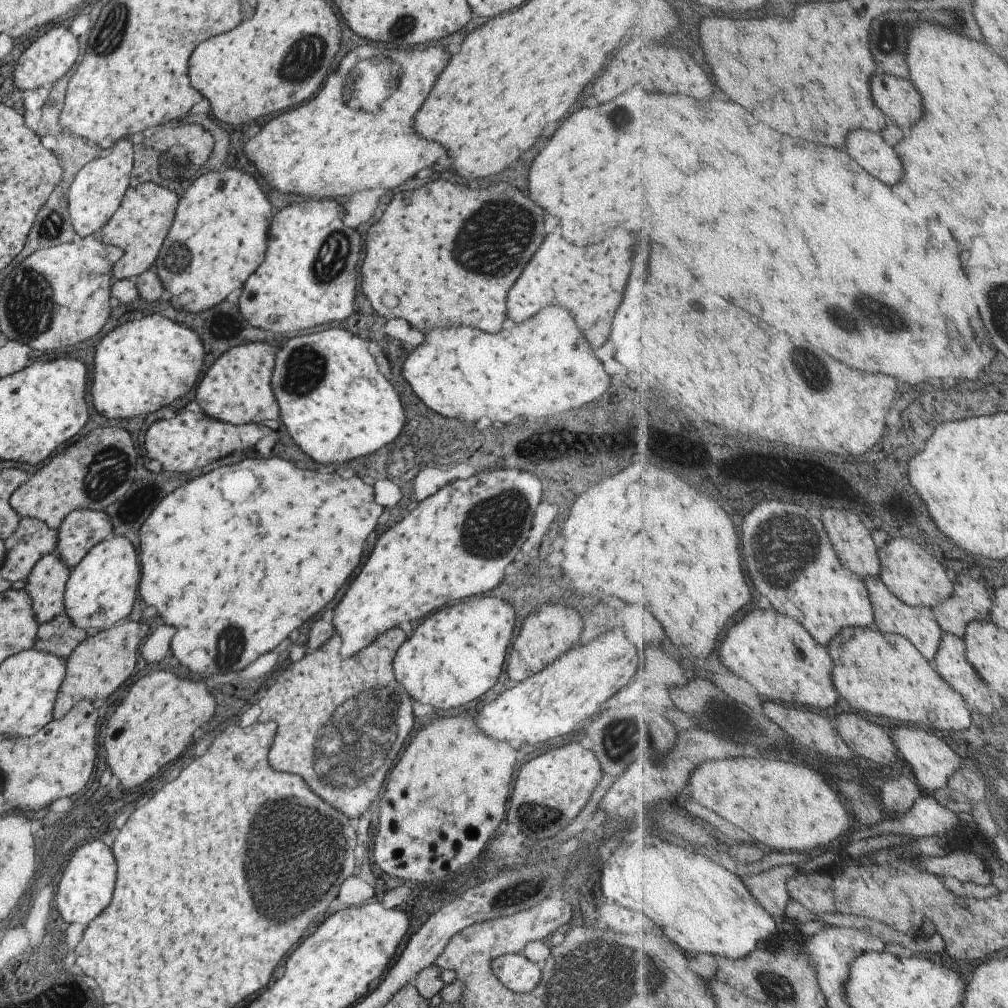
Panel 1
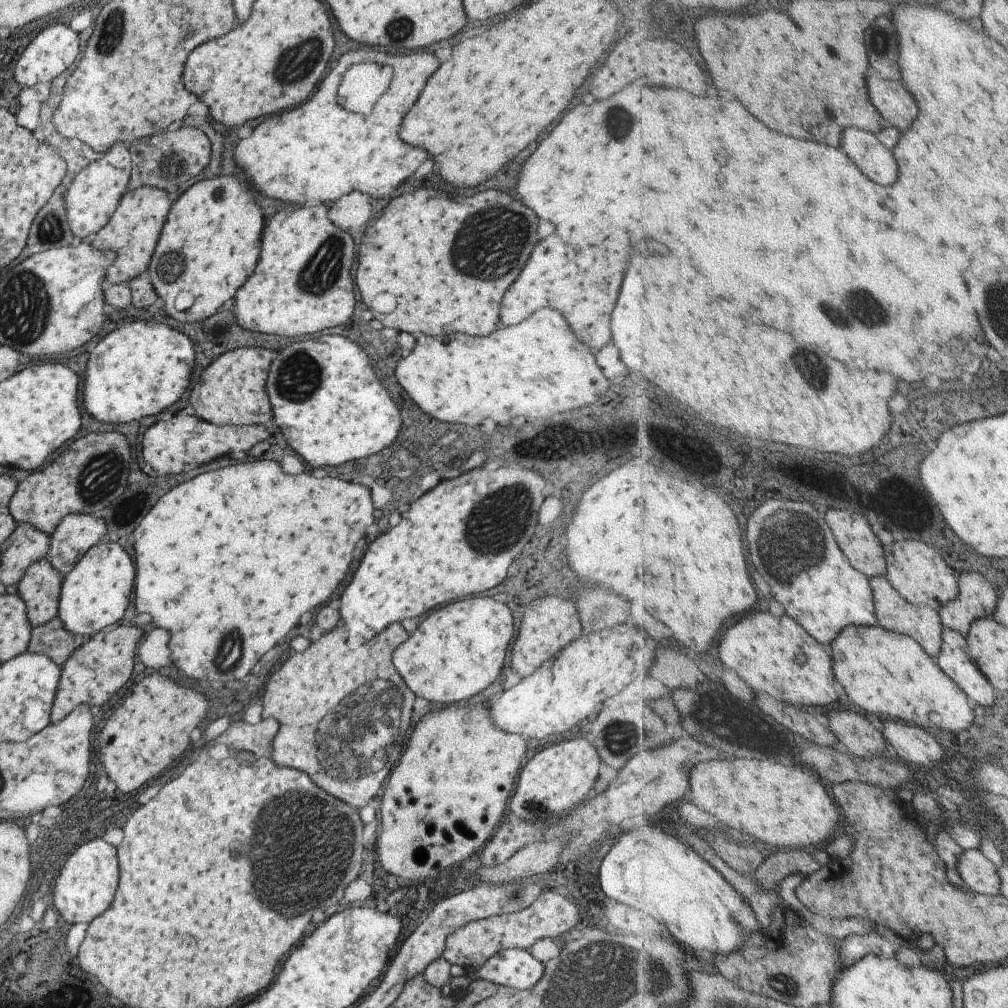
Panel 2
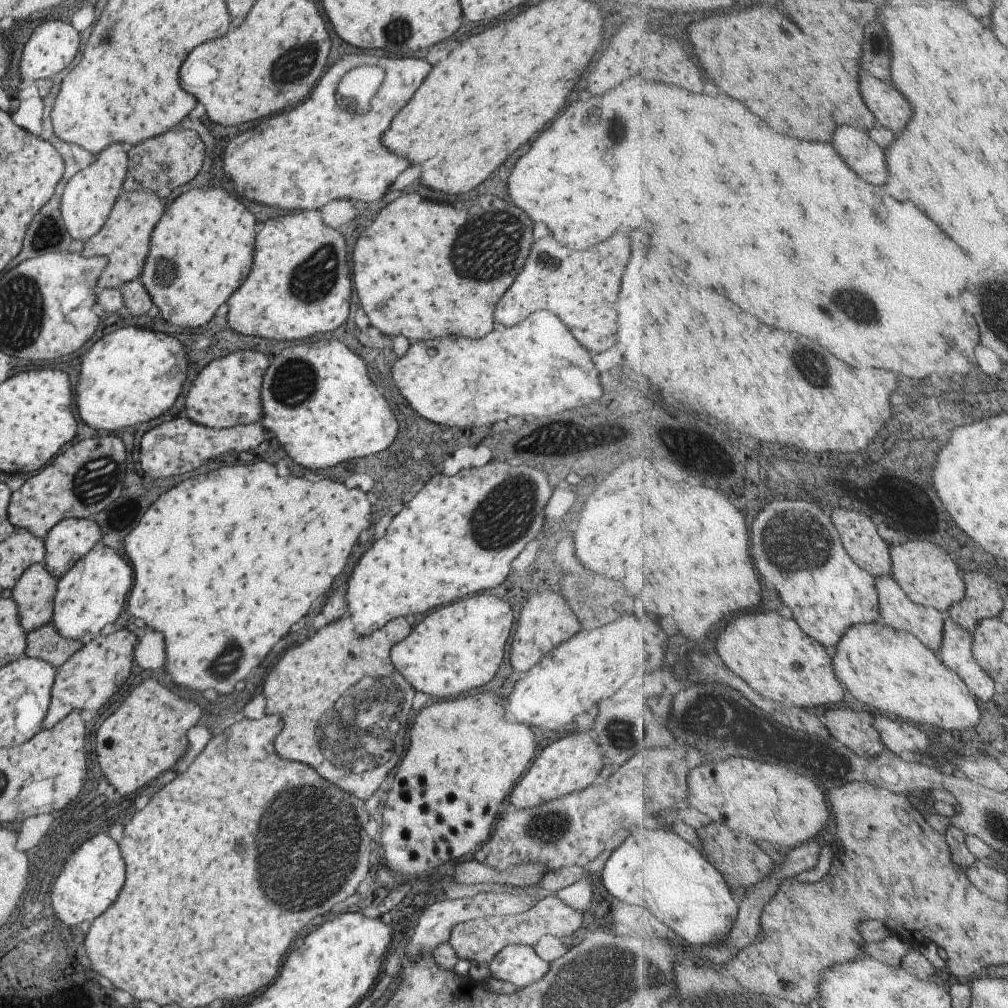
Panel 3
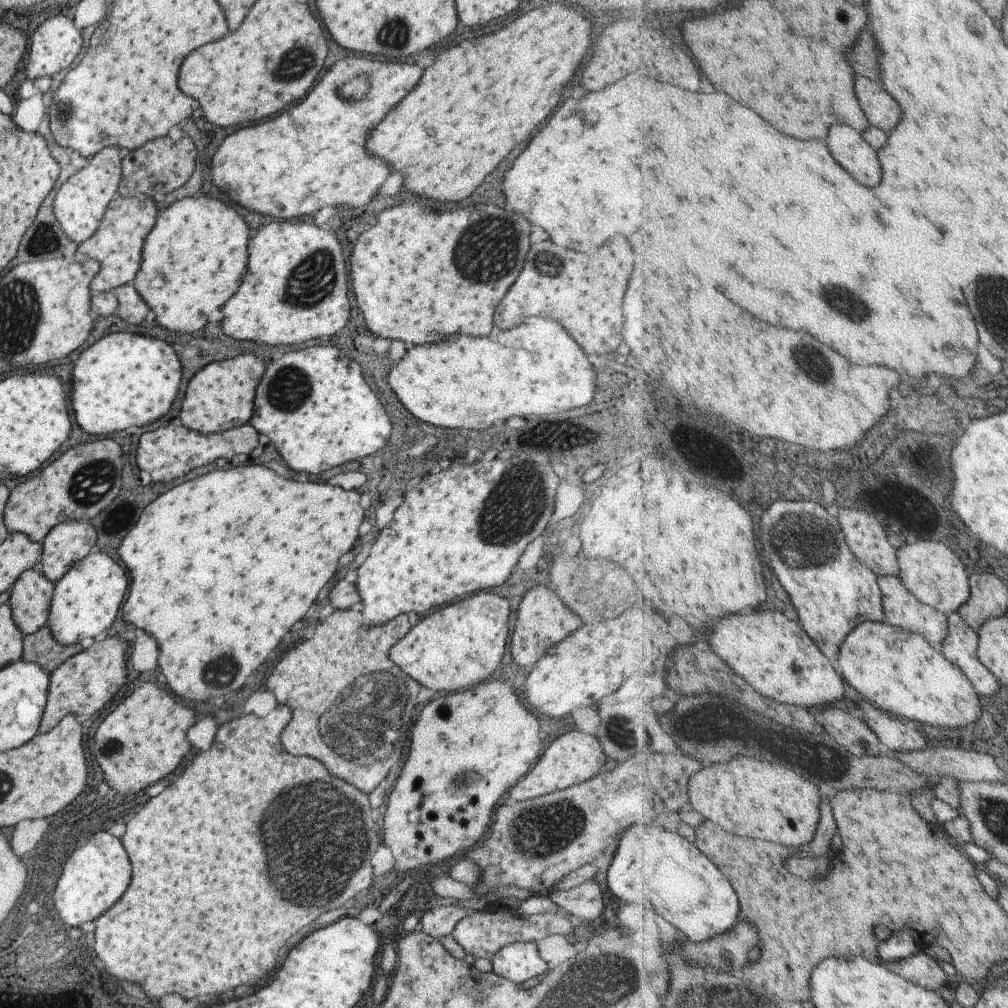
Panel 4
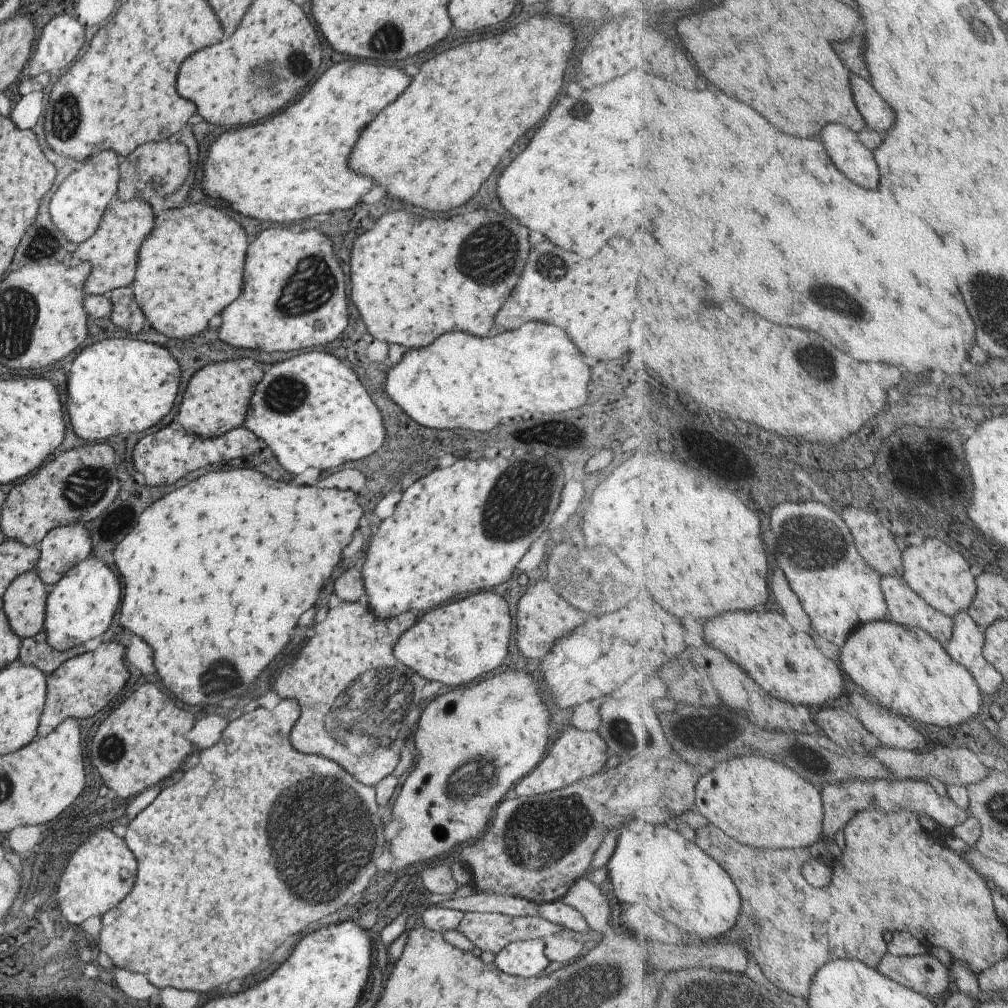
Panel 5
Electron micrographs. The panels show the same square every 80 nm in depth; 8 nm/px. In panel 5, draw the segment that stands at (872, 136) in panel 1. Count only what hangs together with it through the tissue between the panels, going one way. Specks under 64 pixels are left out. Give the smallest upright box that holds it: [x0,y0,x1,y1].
[821,124,881,188]

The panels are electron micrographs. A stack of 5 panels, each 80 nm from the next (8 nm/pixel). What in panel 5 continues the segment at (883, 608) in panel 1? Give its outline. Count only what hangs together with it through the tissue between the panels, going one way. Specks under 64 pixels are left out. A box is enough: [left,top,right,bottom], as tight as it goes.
[881,577,953,648]

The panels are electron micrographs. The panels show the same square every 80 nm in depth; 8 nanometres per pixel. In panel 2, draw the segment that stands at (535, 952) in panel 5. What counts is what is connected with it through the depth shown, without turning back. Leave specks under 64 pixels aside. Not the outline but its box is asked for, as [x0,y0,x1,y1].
[451,948,544,999]

